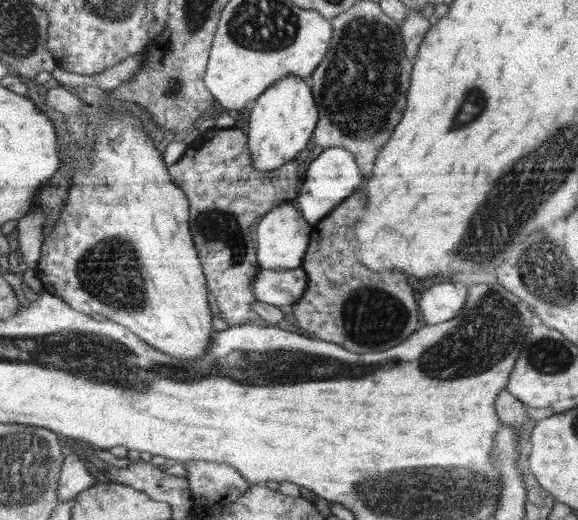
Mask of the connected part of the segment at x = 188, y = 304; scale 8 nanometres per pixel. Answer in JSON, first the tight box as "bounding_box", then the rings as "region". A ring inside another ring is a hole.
{"bounding_box":[35,111,215,360],"region":[[[118,111],[108,112],[106,121],[96,131],[94,149],[88,155],[88,162],[84,164],[81,171],[76,172],[71,180],[72,185],[69,188],[68,198],[66,198],[66,206],[61,210],[57,223],[52,225],[52,228],[44,235],[41,255],[35,272],[48,294],[61,298],[74,310],[88,315],[102,314],[107,320],[118,322],[120,326],[128,328],[130,332],[134,332],[138,338],[142,338],[144,342],[148,342],[156,350],[174,358],[181,358],[182,360],[202,358],[203,354],[209,350],[211,336],[215,330],[212,325],[213,316],[206,298],[208,294],[207,282],[190,232],[188,197],[184,194],[184,190],[180,190],[171,181],[164,156],[154,146],[151,136],[144,133],[142,126],[138,123],[140,122],[138,117],[123,111],[122,113],[118,113]]]}

